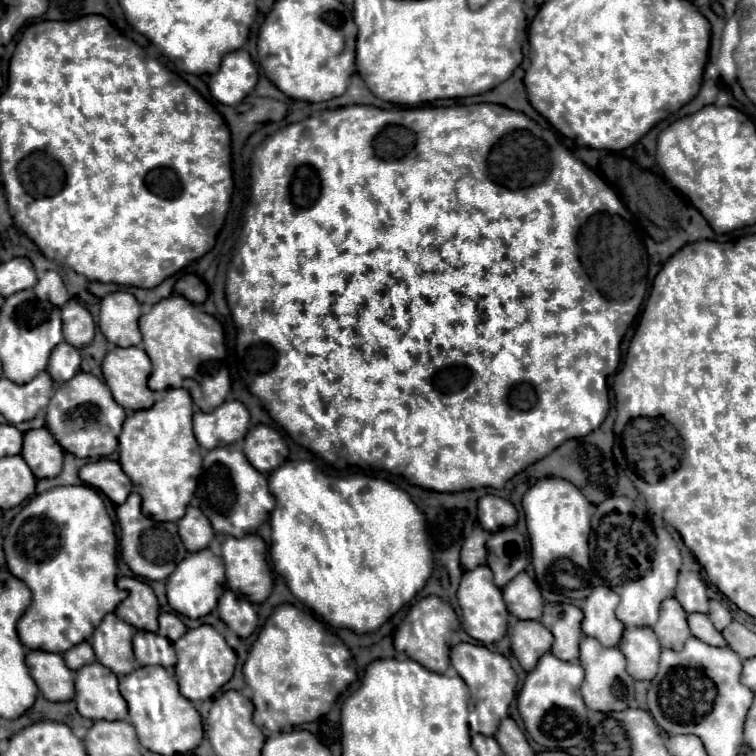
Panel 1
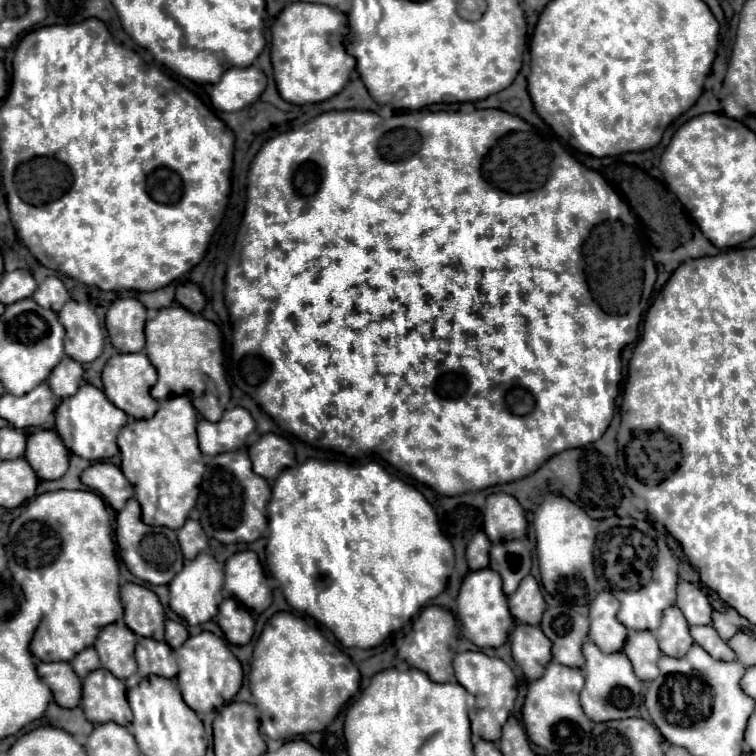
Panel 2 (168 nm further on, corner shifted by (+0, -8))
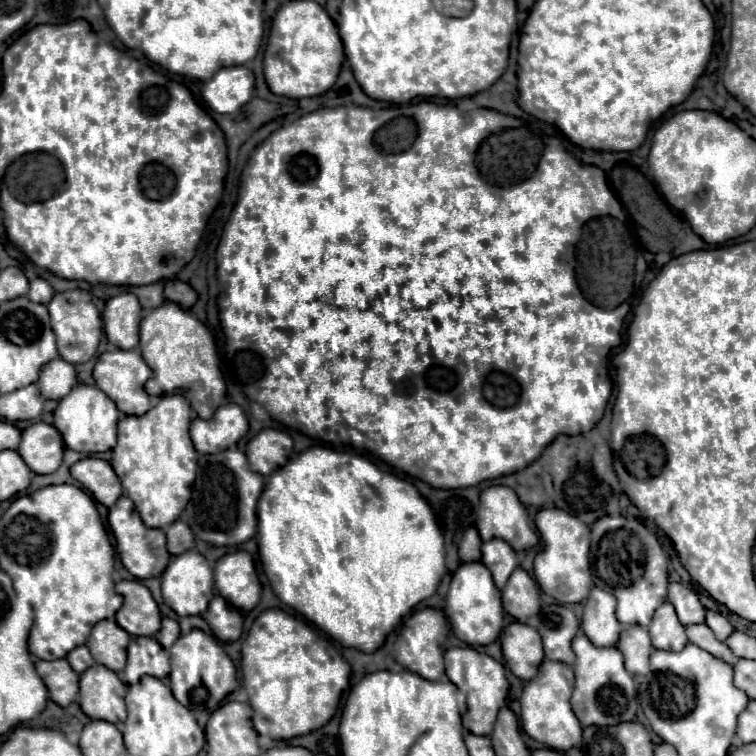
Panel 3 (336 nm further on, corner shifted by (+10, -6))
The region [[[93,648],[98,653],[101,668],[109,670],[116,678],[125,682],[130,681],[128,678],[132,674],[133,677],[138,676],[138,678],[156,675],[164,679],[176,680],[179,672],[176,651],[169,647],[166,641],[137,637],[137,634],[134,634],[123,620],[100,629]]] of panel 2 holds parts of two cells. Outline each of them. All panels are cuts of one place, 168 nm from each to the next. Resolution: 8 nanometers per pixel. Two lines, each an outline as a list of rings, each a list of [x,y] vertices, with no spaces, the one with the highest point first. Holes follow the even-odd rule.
[[[121,620],[100,629],[93,648],[98,653],[102,669],[109,670],[119,680],[128,682],[132,674],[133,677],[137,676],[136,643],[137,634]]]
[[[137,637],[135,660],[138,678],[156,675],[176,680],[179,672],[176,651],[166,641]]]

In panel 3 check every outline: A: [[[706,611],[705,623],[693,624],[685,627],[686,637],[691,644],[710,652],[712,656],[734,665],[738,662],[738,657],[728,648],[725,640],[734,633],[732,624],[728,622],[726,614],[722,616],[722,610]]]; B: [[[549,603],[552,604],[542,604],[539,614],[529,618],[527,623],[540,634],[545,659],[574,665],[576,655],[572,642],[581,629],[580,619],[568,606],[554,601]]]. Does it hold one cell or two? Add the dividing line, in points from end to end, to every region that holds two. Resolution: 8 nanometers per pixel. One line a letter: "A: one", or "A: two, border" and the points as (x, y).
A: two, border (704, 623), (717, 639), (724, 642)
B: one

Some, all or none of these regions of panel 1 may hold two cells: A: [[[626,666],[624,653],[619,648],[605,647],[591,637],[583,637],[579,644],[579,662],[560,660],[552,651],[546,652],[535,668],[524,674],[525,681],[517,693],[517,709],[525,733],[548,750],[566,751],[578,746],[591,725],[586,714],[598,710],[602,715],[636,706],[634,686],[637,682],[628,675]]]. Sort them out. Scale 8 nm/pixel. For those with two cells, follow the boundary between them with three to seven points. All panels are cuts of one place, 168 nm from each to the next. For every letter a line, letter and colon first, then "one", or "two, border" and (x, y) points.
A: two, border (579, 662), (584, 672), (579, 691), (585, 706), (590, 712)

